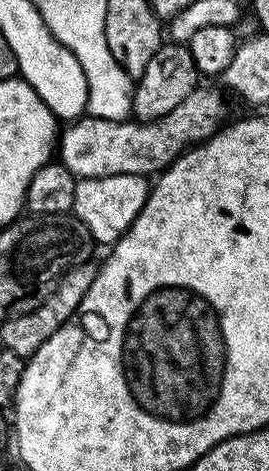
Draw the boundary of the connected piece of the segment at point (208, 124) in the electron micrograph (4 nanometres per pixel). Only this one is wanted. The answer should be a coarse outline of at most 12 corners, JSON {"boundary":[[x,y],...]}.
{"boundary":[[206,85],[154,123],[79,117],[57,158],[78,179],[157,176],[223,126]]}

